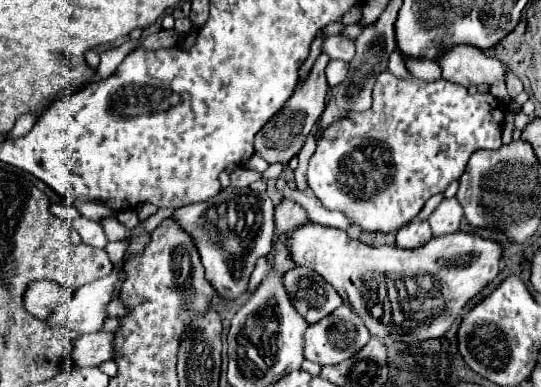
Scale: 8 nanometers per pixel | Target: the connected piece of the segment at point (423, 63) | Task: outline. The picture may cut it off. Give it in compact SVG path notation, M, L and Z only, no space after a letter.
M405 58L405 66L411 70L411 74L415 78L425 80L425 82L435 82L435 80L443 78L441 72L439 72L439 68L437 68L437 64L433 64L427 58L419 58L419 60L407 60Z

